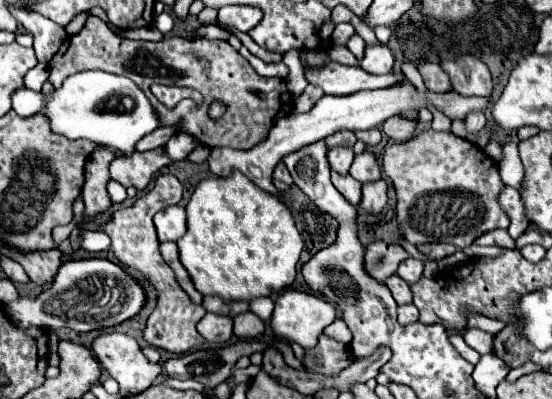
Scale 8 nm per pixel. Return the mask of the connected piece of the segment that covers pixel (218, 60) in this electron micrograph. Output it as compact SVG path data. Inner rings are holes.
M89 16L83 30L75 36L65 38L65 42L61 44L61 48L57 50L57 54L51 58L49 62L49 82L57 88L61 86L61 82L75 72L81 70L105 70L111 74L119 74L119 76L127 76L131 78L149 98L151 106L155 106L159 112L159 126L175 126L177 132L187 132L191 134L197 142L215 148L215 146L229 146L229 148L237 148L237 150L251 150L253 146L257 146L259 142L263 142L273 126L273 122L277 122L277 118L281 116L281 110L285 104L291 104L291 94L287 90L287 82L283 78L263 78L259 76L251 64L237 54L237 50L233 50L227 42L223 40L207 40L207 38L195 38L195 40L185 40L185 38L163 38L161 42L143 42L143 40L129 40L129 38L121 38L117 36L113 30L107 28L107 24L95 16ZM151 84L167 84L167 86L189 86L189 88L197 88L203 96L205 102L203 106L195 106L193 102L183 102L179 104L179 110L169 110L165 108L149 90ZM213 102L221 102L225 104L225 114L217 120L209 118L209 104Z

